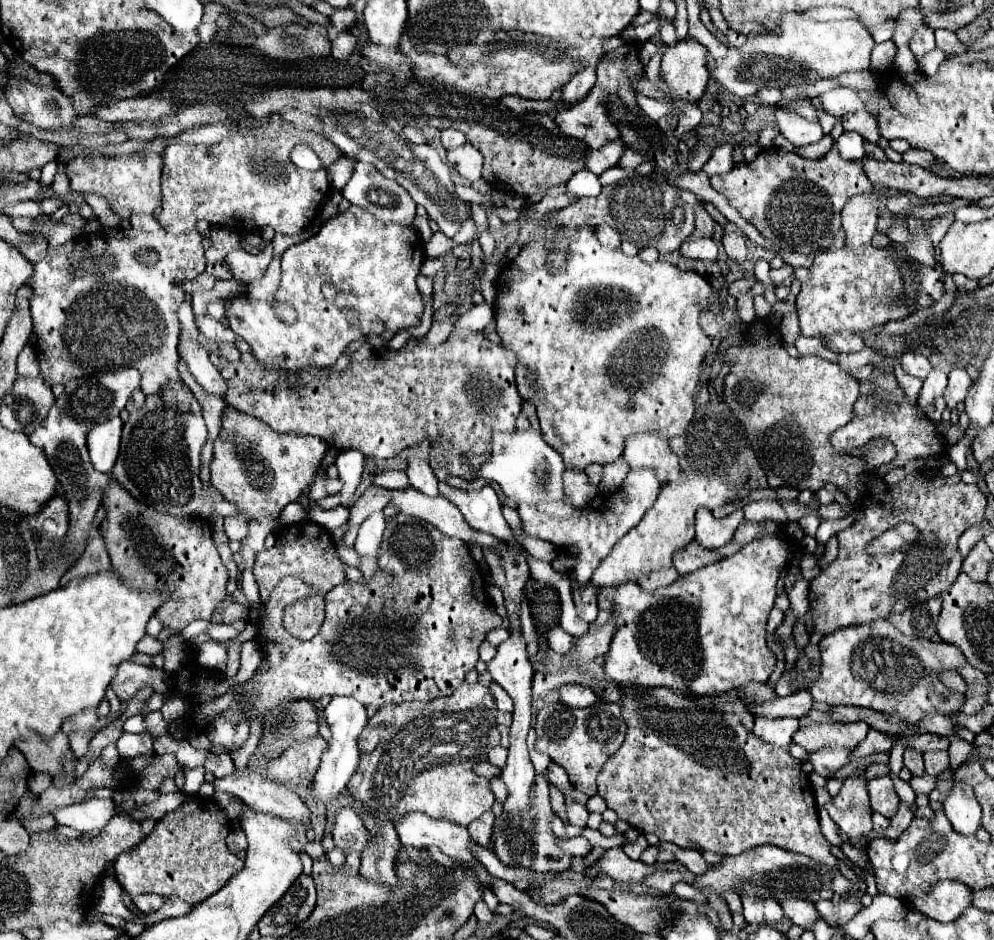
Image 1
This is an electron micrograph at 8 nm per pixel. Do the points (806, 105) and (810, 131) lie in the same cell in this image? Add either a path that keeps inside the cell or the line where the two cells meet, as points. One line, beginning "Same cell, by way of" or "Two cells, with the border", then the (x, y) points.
Two cells, with the border (786, 104), (786, 106), (790, 110), (797, 112), (800, 116), (803, 116), (805, 119), (811, 121), (817, 120)

